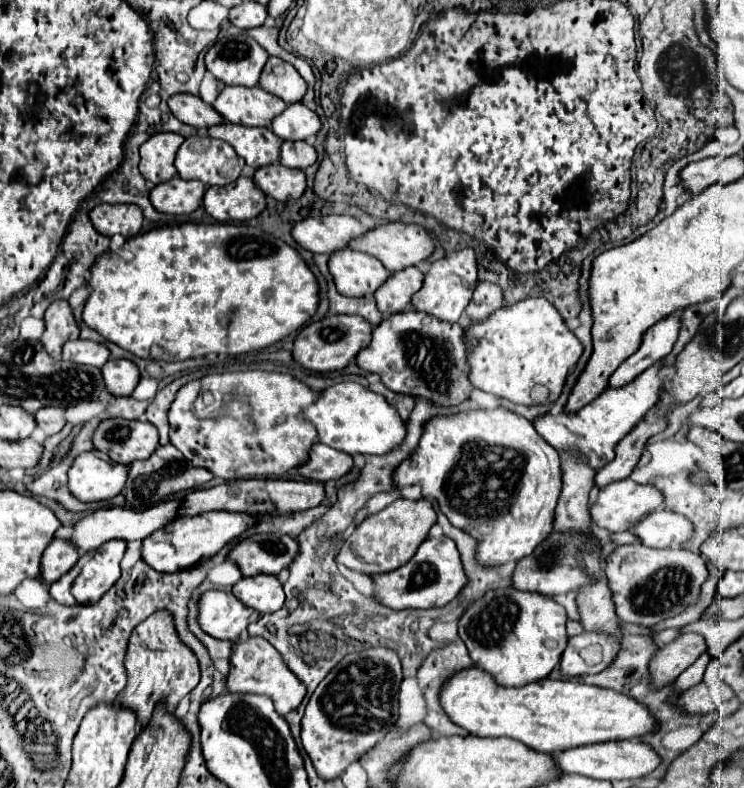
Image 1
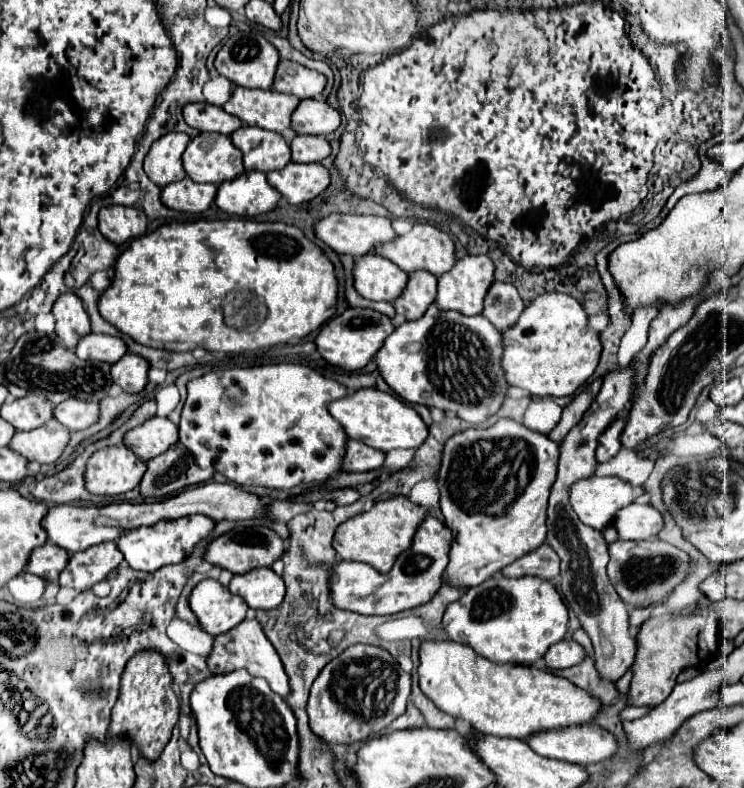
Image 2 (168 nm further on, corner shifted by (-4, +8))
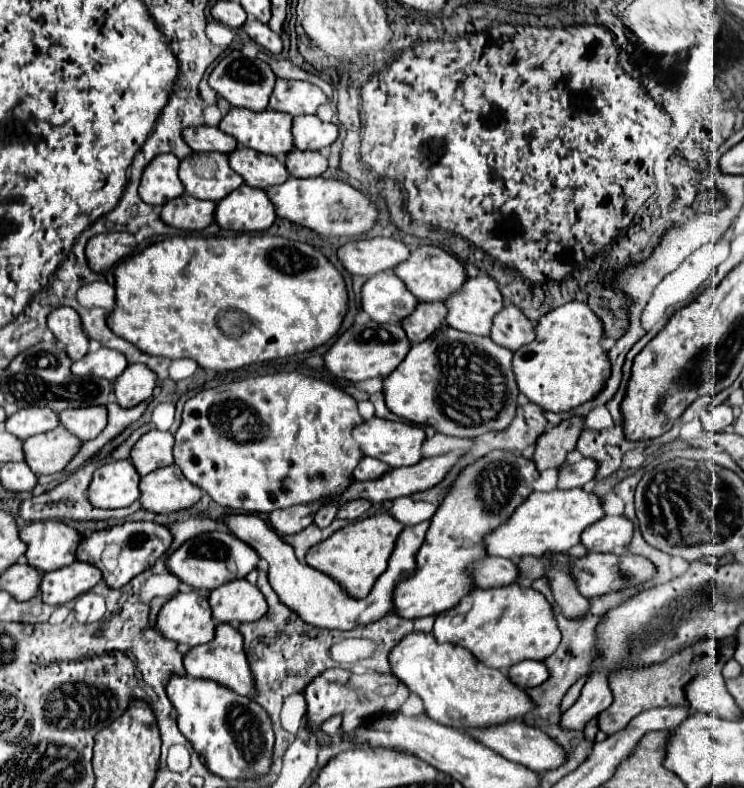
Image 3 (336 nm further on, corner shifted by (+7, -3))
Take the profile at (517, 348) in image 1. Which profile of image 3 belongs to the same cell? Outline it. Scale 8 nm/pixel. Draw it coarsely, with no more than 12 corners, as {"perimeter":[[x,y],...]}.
{"perimeter":[[584,302],[542,316],[514,352],[520,392],[548,412],[610,378],[602,320]]}

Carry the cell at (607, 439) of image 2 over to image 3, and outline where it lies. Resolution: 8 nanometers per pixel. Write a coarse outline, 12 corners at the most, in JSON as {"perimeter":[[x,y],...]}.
{"perimeter":[[581,460],[558,470],[558,490],[594,480],[596,464]]}

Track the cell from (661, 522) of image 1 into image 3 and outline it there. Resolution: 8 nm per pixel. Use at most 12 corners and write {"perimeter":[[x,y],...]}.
{"perimeter":[[604,516],[580,536],[588,552],[626,548],[634,526]]}

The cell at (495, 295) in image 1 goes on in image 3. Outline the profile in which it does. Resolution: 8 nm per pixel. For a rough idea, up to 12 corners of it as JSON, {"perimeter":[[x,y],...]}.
{"perimeter":[[504,306],[490,336],[516,352],[536,338],[534,324],[516,306]]}

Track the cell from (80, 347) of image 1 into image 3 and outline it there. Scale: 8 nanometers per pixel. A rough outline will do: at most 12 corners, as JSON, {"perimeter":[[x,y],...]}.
{"perimeter":[[98,348],[72,364],[76,376],[116,380],[128,362],[124,354]]}

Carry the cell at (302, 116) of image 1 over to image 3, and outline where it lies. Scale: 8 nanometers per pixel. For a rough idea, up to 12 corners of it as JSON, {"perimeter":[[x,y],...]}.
{"perimeter":[[318,116],[294,118],[298,150],[322,150],[338,138],[338,126]]}

